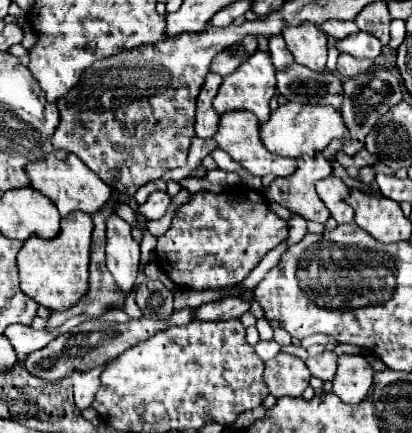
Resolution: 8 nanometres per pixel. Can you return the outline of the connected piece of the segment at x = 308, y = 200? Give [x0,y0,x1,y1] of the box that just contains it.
[267,153,331,223]

